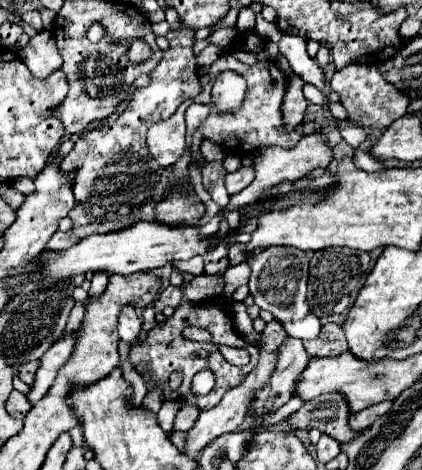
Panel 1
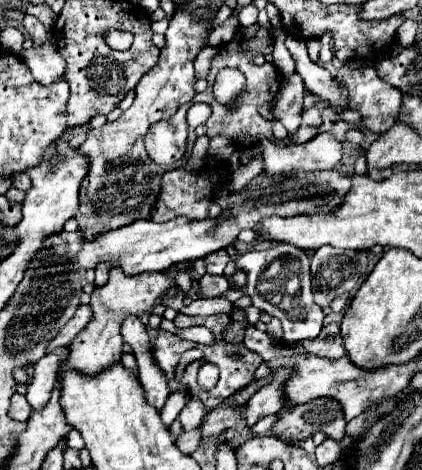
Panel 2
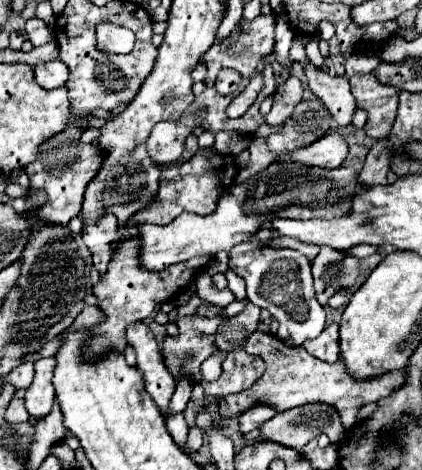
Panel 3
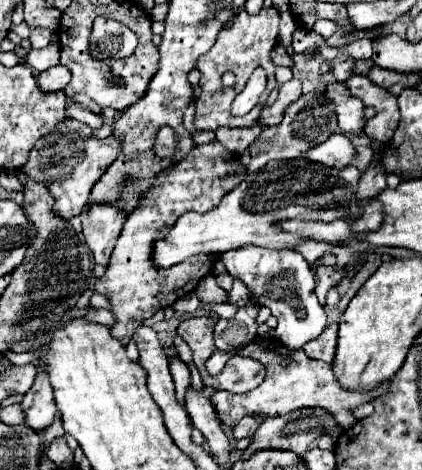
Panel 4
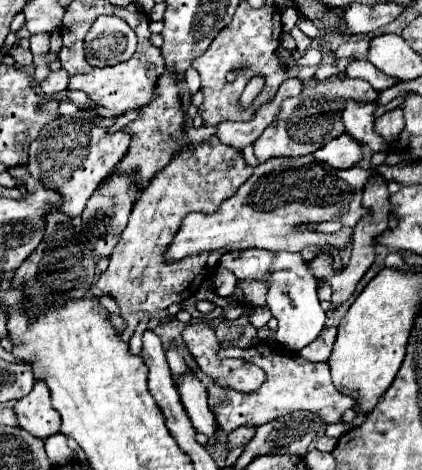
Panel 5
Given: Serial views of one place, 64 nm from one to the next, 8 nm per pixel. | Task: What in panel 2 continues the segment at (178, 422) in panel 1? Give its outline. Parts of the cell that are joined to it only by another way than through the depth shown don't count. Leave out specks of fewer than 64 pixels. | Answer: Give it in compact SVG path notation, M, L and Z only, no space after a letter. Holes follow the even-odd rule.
M190 398L178 418L180 418L184 430L194 430L194 428L198 428L202 424L204 414L206 414L206 408L204 408L202 400L200 398Z

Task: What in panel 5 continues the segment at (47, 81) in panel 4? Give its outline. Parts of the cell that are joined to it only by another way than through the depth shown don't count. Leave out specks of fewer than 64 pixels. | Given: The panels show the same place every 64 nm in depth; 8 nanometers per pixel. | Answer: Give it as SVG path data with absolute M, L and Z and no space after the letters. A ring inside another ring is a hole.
M56 70L52 72L42 84L40 84L40 90L44 96L56 96L60 92L64 92L68 88L68 74L66 70Z

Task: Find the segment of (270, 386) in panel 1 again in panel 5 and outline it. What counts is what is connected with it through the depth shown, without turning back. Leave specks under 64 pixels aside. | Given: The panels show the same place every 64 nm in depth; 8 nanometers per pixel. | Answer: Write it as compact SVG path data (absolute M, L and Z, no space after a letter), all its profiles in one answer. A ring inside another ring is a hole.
M242 426L242 428L238 428L238 430L228 434L226 448L232 450L232 448L238 448L238 446L244 446L244 444L248 444L248 440L252 440L252 436L254 436L254 428Z

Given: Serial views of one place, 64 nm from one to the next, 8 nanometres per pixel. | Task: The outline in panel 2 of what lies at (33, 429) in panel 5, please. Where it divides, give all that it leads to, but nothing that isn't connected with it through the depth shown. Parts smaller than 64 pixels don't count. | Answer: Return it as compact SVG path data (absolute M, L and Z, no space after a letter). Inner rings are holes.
M58 348L52 354L42 356L34 364L34 376L32 382L28 384L28 394L26 394L26 400L32 410L42 410L48 404L56 384L56 374L58 374L56 370L66 356L68 356L68 348Z

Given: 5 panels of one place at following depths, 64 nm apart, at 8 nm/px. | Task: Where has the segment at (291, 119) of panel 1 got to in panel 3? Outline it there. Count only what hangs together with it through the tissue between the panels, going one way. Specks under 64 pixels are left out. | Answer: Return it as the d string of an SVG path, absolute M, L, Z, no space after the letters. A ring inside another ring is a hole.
M290 76L276 92L272 110L266 114L266 124L268 126L278 126L284 124L290 116L296 104L302 100L302 82L296 76Z

